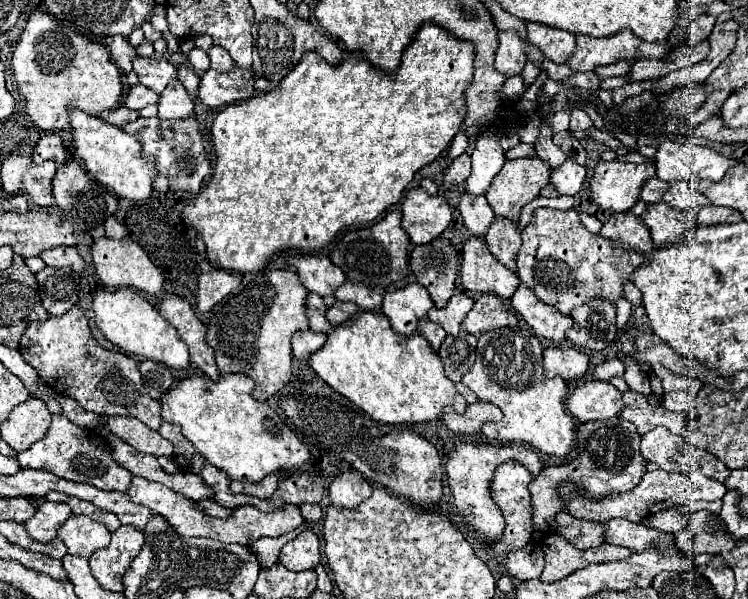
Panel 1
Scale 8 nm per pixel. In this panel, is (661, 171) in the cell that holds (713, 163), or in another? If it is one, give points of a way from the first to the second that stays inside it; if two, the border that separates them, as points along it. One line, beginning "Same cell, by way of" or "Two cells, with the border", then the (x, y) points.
Same cell, by way of (689, 152), (669, 162)

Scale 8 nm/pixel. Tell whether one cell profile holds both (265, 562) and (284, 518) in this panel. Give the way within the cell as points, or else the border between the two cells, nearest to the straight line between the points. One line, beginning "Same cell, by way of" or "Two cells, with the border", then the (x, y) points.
Two cells, with the border (248, 545), (258, 538), (283, 536), (302, 526), (305, 521)

